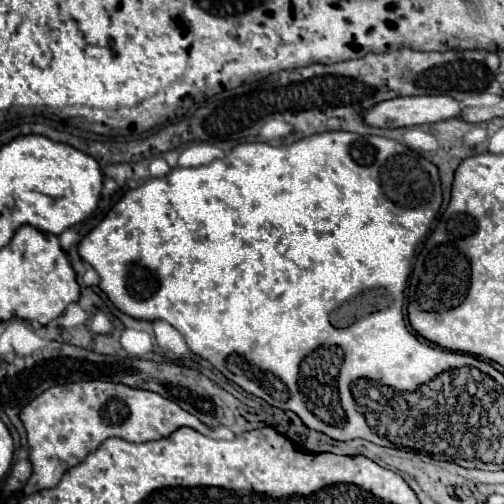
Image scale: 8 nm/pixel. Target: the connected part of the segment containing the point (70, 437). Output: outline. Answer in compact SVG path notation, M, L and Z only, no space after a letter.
M86 381L50 387L22 409L20 419L28 433L30 461L34 465L34 473L24 487L24 495L56 487L70 467L82 463L86 455L94 453L102 445L102 441L110 437L140 443L150 439L162 439L178 427L194 427L202 435L212 435L212 429L208 425L184 411L174 401L152 391L130 389L122 383L106 381Z

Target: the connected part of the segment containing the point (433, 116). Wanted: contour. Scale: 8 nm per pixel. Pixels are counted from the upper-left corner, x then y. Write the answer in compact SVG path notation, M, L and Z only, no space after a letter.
M418 95L390 99L374 105L366 113L366 123L374 127L412 127L430 125L460 115L460 103L448 95Z

